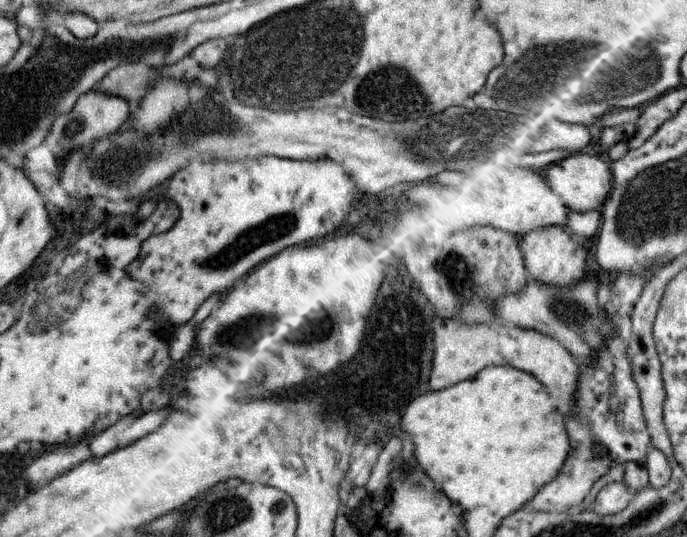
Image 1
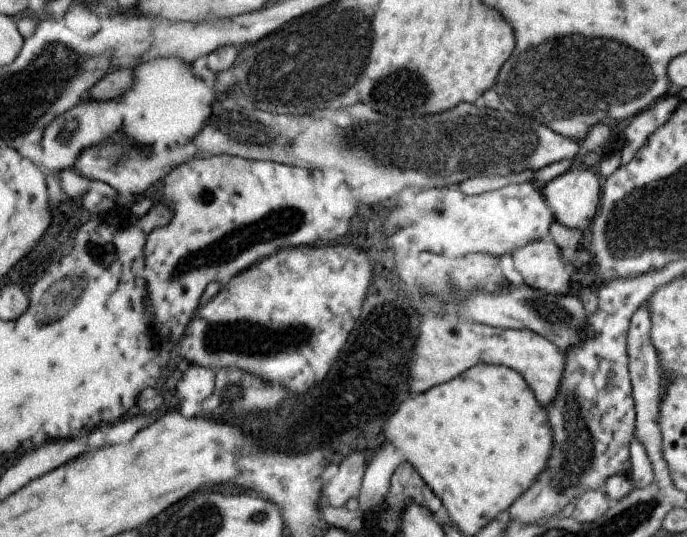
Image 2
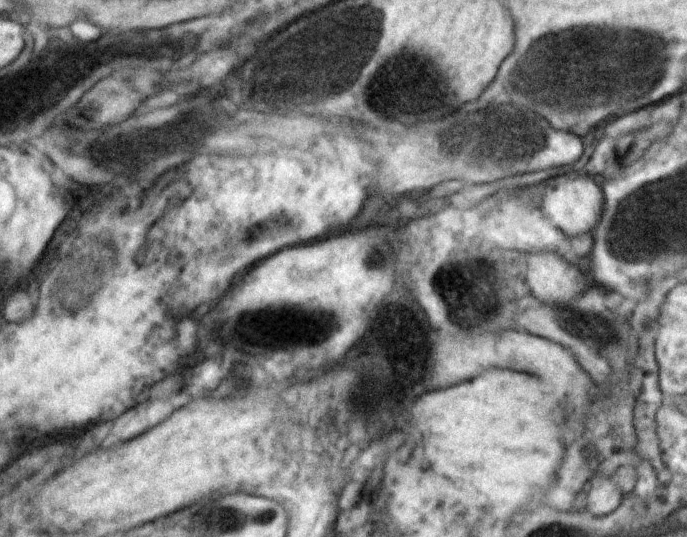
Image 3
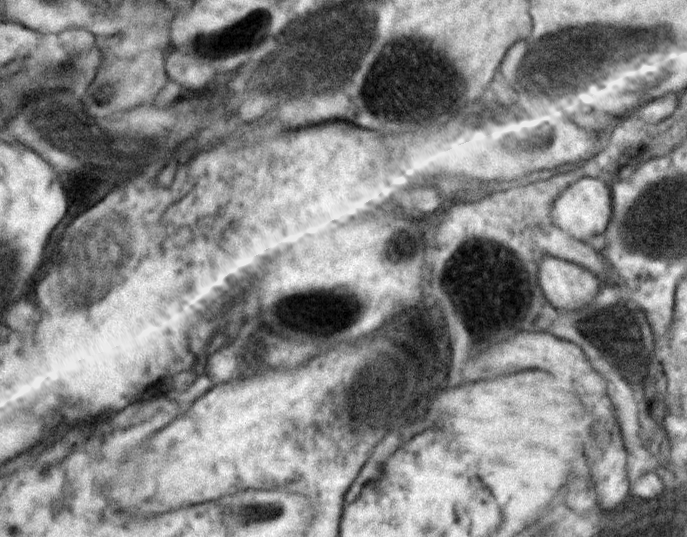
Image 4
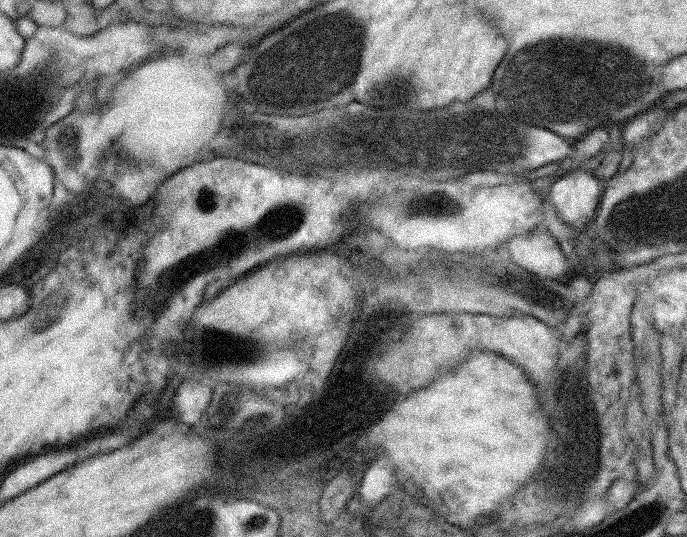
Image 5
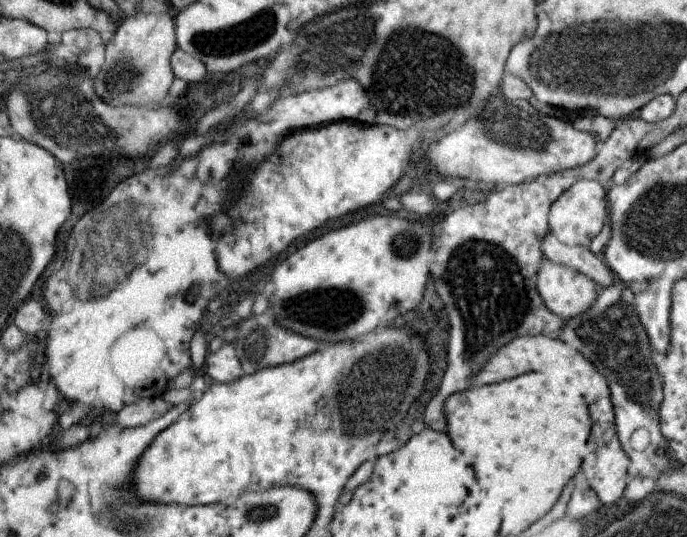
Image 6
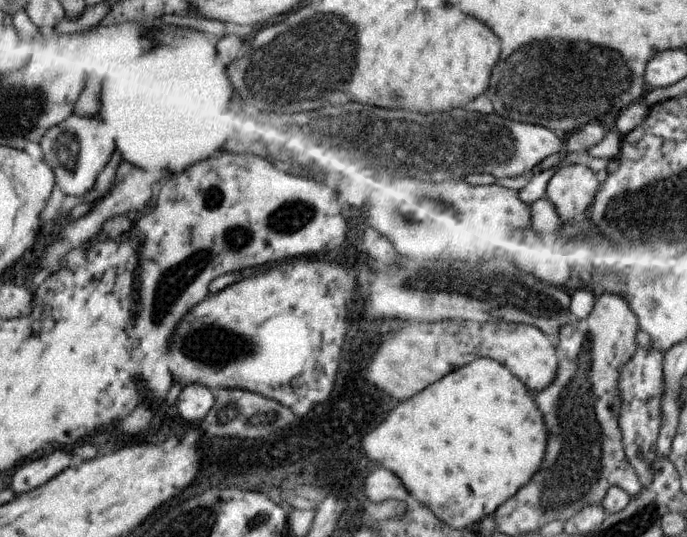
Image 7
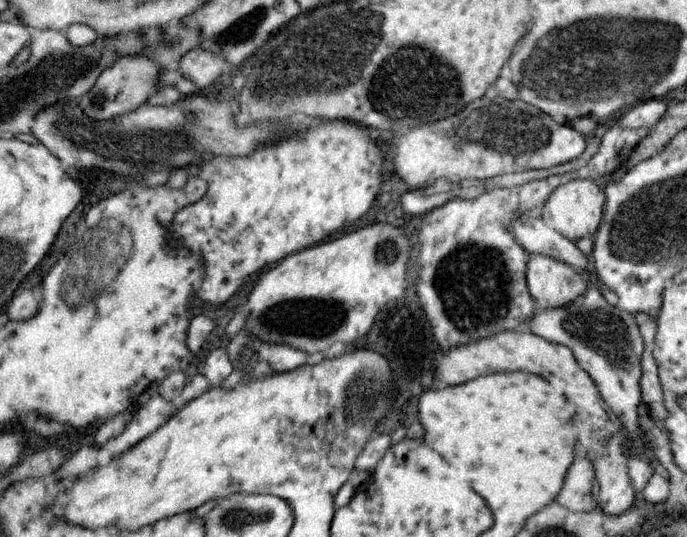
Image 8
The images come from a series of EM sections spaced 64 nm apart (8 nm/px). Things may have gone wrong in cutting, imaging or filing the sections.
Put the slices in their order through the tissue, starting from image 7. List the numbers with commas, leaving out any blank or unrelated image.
7, 5, 2, 1, 3, 8, 4, 6

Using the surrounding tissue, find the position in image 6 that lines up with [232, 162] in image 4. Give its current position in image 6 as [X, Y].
[237, 159]

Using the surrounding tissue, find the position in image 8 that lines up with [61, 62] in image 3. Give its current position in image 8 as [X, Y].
[60, 63]

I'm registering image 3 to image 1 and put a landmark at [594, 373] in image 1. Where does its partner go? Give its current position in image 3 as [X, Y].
[591, 374]

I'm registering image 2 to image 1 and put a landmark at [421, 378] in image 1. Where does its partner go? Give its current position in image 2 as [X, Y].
[415, 378]

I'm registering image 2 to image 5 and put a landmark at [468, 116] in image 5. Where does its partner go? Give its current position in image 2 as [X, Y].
[472, 119]

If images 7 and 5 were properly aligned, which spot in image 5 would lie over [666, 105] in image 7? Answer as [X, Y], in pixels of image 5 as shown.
[674, 111]

